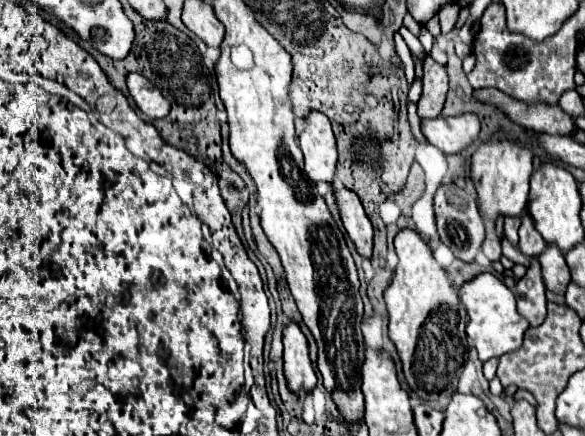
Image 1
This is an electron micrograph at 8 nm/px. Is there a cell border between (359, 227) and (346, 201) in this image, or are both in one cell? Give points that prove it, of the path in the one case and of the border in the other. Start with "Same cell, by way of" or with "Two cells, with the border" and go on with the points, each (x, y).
Same cell, by way of (352, 216)

